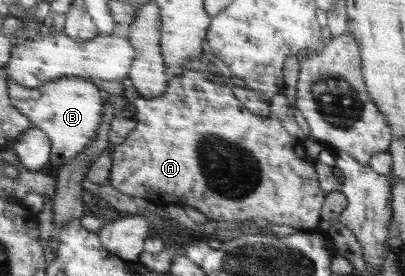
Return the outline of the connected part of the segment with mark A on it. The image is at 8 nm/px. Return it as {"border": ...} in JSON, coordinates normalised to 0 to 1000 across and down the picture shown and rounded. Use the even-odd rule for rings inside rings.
{"border":[[[464,254],[464,261],[422,283],[417,319],[405,341],[380,355],[341,351],[326,373],[326,402],[333,413],[333,431],[341,449],[326,471],[311,507],[299,525],[286,529],[279,551],[279,594],[272,612],[269,667],[289,692],[306,699],[321,714],[341,714],[373,732],[385,721],[402,725],[405,732],[425,732],[430,743],[474,746],[504,775],[514,793],[548,797],[548,801],[588,801],[612,790],[652,790],[669,812],[706,812],[733,830],[780,830],[798,815],[793,797],[795,783],[795,736],[805,721],[805,696],[790,681],[785,652],[780,652],[780,623],[775,601],[775,576],[760,580],[751,558],[753,536],[746,543],[731,522],[731,500],[716,493],[706,467],[694,449],[689,431],[677,431],[672,420],[647,424],[632,420],[617,402],[575,337],[573,301],[553,293],[543,283],[528,297],[509,290],[504,275],[494,275],[494,257]]]}

